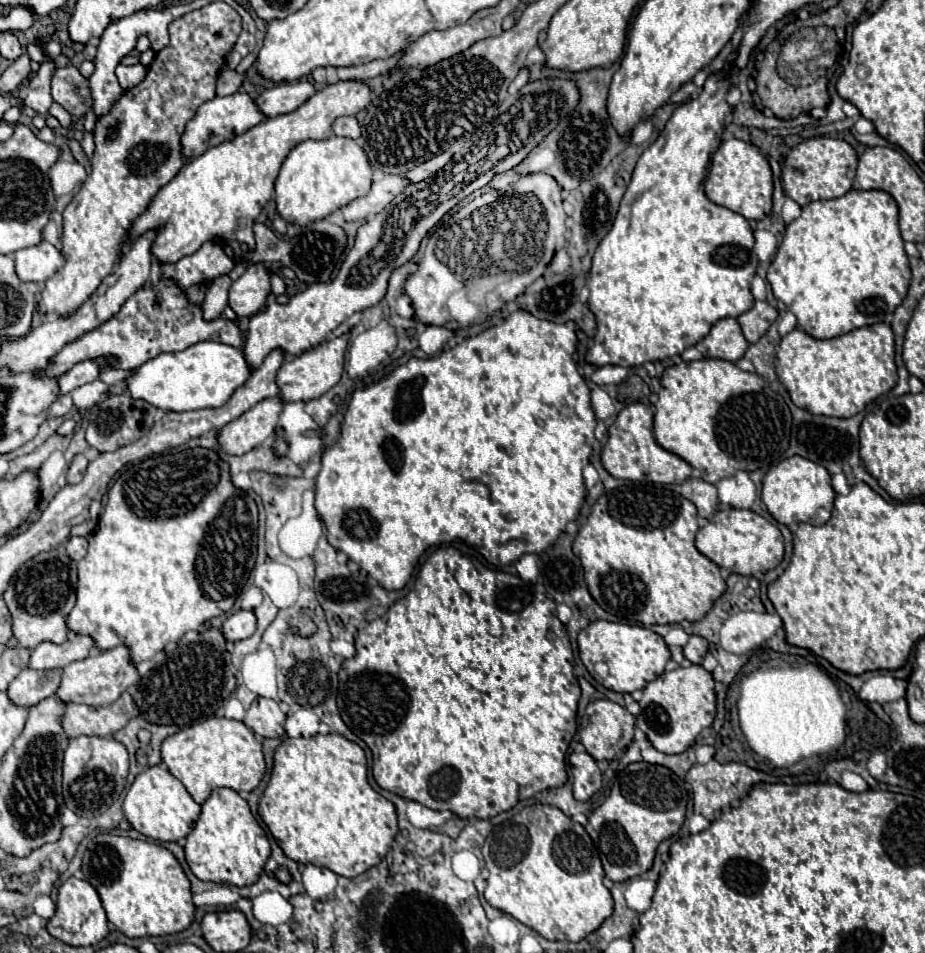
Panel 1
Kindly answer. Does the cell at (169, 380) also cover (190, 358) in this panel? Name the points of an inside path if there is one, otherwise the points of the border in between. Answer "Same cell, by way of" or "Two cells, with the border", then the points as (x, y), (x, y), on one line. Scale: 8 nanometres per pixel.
Same cell, by way of (186, 378), (199, 366)

